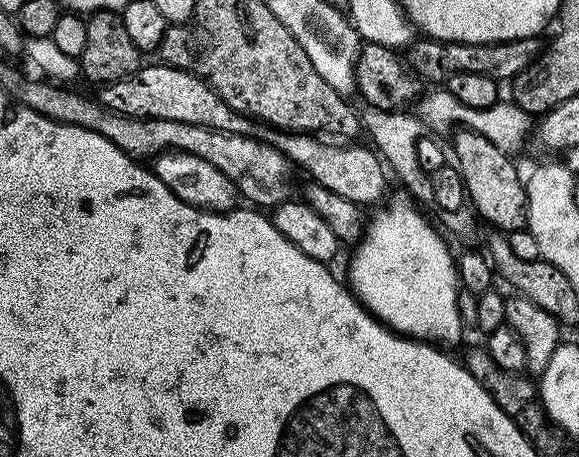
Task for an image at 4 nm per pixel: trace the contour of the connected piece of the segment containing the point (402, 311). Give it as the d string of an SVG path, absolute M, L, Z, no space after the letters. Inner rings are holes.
M392 196L391 203L385 209L376 208L376 213L372 217L370 215L354 246L355 253L350 254L351 266L346 280L351 292L358 297L360 305L376 321L382 321L388 329L424 343L455 341L462 335L465 324L461 312L461 296L459 297L461 286L456 254L451 254L451 249L443 242L442 235L423 218L423 213L419 210L422 208L410 196L402 196Z

